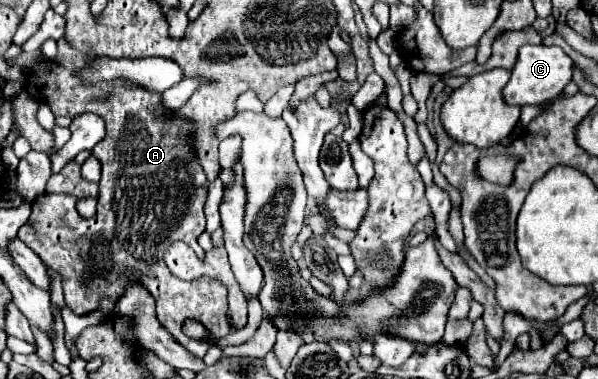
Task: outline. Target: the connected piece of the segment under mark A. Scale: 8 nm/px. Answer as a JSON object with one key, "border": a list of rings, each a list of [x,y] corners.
{"border":[[[63,38],[59,40],[57,62],[37,62],[37,58],[27,52],[21,52],[17,58],[17,64],[29,70],[27,92],[47,102],[55,116],[93,112],[105,120],[105,138],[91,150],[101,162],[97,214],[93,218],[82,218],[76,209],[75,196],[43,194],[33,202],[33,212],[19,230],[19,238],[33,248],[45,264],[61,274],[65,302],[75,314],[95,312],[101,298],[117,302],[127,282],[137,278],[155,298],[161,326],[187,352],[203,358],[213,342],[183,336],[181,324],[187,318],[195,318],[205,326],[209,336],[227,336],[227,290],[209,276],[185,282],[173,276],[163,262],[165,250],[175,240],[189,244],[201,260],[205,256],[197,238],[205,232],[203,204],[207,200],[209,182],[189,148],[189,128],[183,120],[175,118],[171,110],[161,108],[159,94],[137,84],[125,80],[87,84],[79,80],[75,72],[81,64],[87,64],[87,60],[89,56],[75,52]]]}

